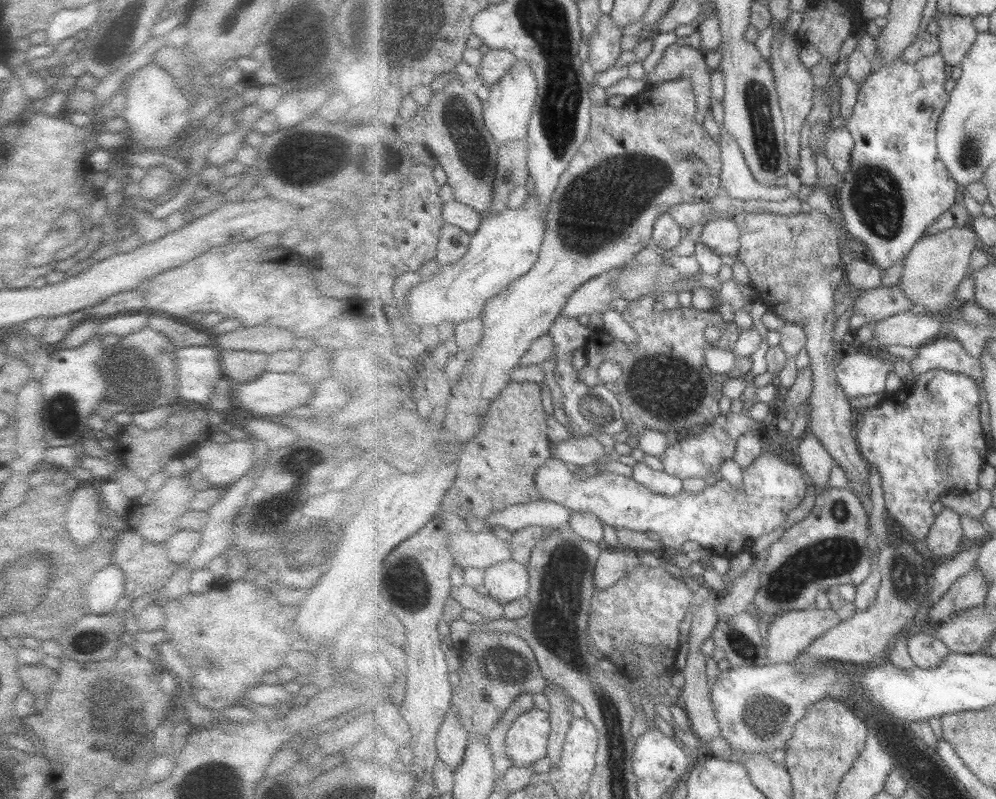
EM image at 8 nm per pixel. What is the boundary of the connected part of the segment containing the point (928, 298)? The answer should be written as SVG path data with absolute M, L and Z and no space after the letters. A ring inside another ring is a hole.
M971 226L953 227L941 232L927 232L920 241L910 250L902 266L900 276L900 289L911 300L912 304L923 306L930 314L948 315L949 312L957 308L956 292L959 285L965 280L969 270L971 270L971 256L973 250L979 248L980 242L975 230Z

